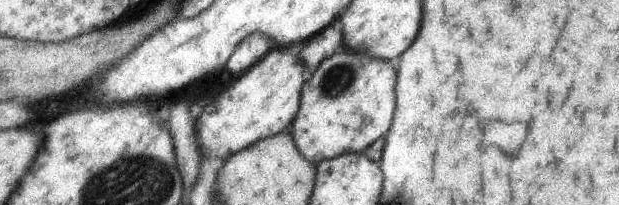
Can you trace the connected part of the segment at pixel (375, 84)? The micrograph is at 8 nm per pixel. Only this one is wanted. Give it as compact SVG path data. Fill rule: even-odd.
M344 48L338 49L320 63L320 67L307 77L303 85L300 111L291 124L291 135L300 152L309 157L309 161L319 163L341 154L361 152L381 136L387 135L396 109L395 83L397 73L390 67L389 60L372 58L367 54L354 54Z

